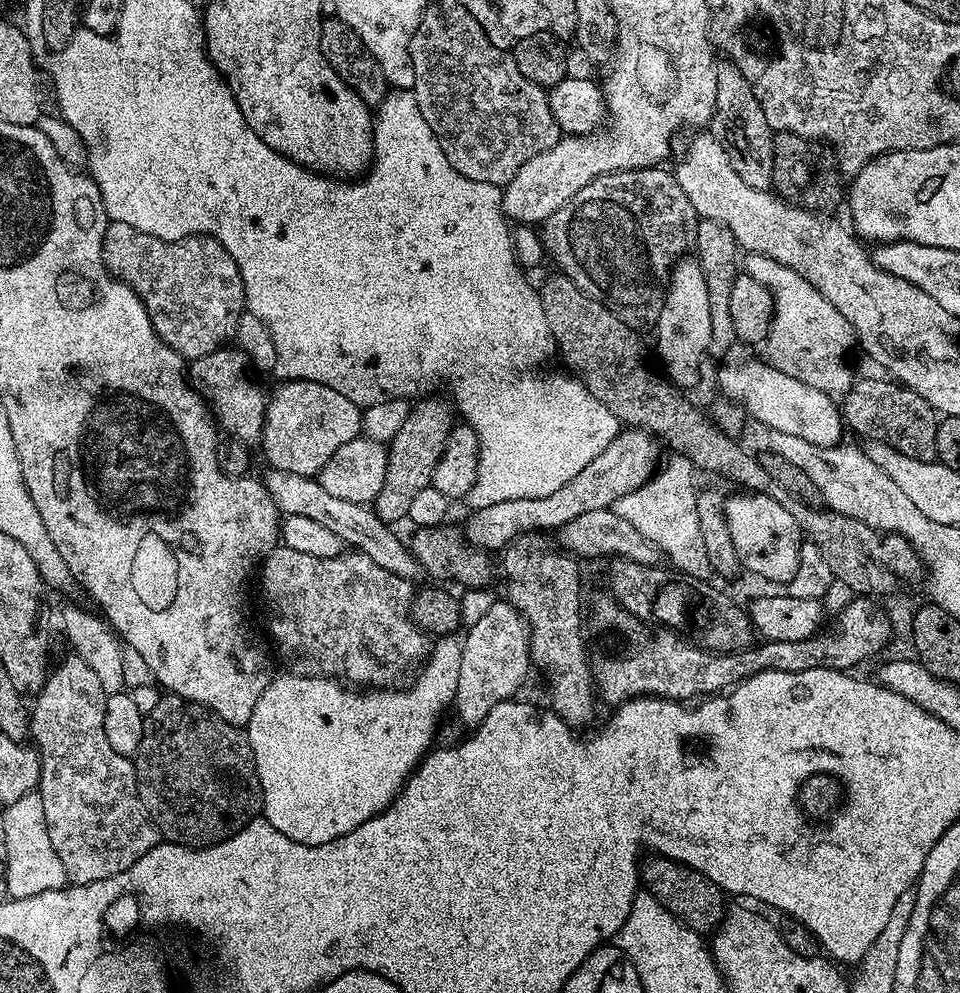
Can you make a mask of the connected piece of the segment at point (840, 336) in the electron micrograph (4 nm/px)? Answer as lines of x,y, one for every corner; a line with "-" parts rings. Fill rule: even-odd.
747,253
742,260
742,268
762,286
766,286
772,295
774,315
772,329
766,341
766,359
774,370
782,370
790,378
798,378
798,382
806,382
833,398
847,396
854,383
854,375
847,368
848,351
858,344
856,331
802,278
802,274
794,274
790,266
782,266
782,262
774,262
774,258
766,258
762,254

